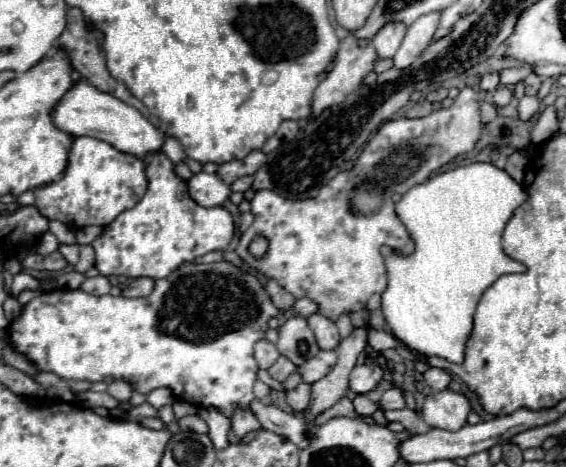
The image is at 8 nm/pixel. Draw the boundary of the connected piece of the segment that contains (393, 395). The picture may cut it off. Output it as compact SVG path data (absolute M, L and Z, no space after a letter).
M398 387L388 389L388 391L382 395L380 405L382 405L382 409L404 409L404 407L406 407L404 397L402 397L402 391L400 391Z

